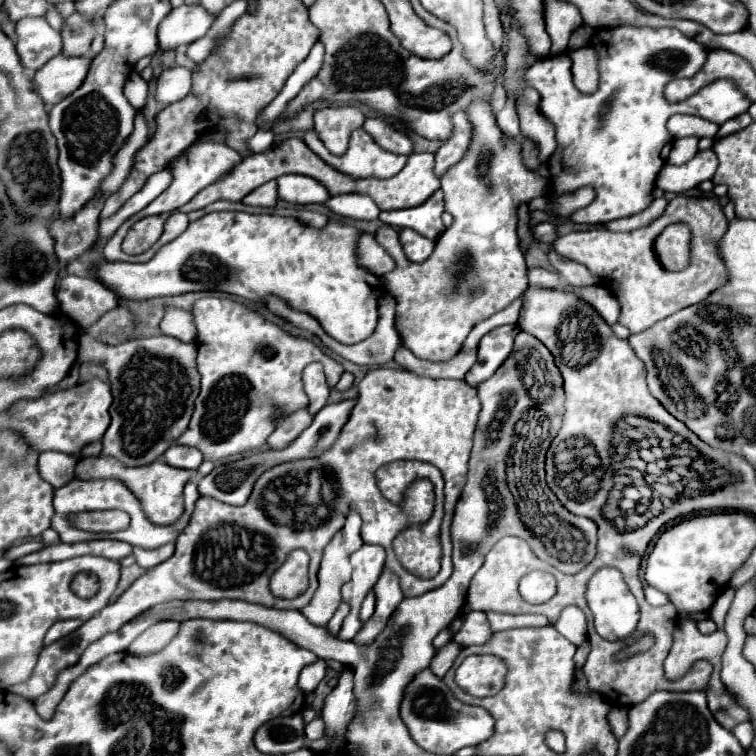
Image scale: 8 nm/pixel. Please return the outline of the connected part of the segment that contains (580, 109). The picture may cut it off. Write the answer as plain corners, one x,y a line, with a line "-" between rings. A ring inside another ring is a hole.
619,24
613,28
597,28
593,32
593,38
589,40
589,46
599,52
599,90
595,94
581,94
573,82
571,82
571,58
569,54
561,52
559,56
547,56
535,60
533,66
527,68
523,74
523,82
527,88
535,88
541,94
539,112
555,126
555,138
557,138
557,150
549,158
549,176
551,176
551,194
549,200
563,194
571,194
583,186
595,188
595,200
575,210
569,220
577,224
591,224
599,226
609,220
627,218
633,214
643,212
653,202
653,188
655,178
659,170
665,166
667,156
673,146
673,138
669,136
665,122
673,114
695,114
705,120
711,120
715,124
723,124
739,114
745,114
751,102
739,92
739,88
731,80
717,80
715,84
709,84
701,88
697,94
681,100
681,102
669,102
665,98
665,84
683,78
693,76
705,62
707,48
697,44
695,40
683,36
675,28
639,28
629,24

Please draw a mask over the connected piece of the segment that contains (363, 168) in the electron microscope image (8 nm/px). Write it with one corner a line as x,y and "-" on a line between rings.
361,128
355,130
353,136
349,138
349,148
347,148
347,152
345,152
343,156
331,154
331,152
319,142
319,138
317,138
317,134
315,134
313,130
305,132
303,142
305,142
317,156
321,156
321,160
325,160
331,168
335,168
335,170
339,170
339,172
343,172
343,174
347,174
347,176
351,176
351,178
379,178
379,180
383,180
383,178
389,178
389,176
397,176
397,174
403,170
403,166
407,164
407,158
409,158
409,156
391,154
391,152
379,148
379,146
373,142
373,138
371,138
365,130
361,130

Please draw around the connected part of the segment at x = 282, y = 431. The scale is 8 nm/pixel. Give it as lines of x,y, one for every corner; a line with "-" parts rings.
305,408
287,416
285,420
279,422
275,432
269,436
267,440
269,448
287,448
287,444
291,444
291,440
295,440
295,436
299,436
311,424
311,420
313,416

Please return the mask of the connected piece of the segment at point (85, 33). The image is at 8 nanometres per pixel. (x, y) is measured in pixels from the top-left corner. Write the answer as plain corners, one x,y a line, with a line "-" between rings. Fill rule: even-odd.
73,14
63,20
61,38
63,38
63,50
61,54
67,58
87,56
93,36
97,34
97,26
89,20
85,20
79,14

